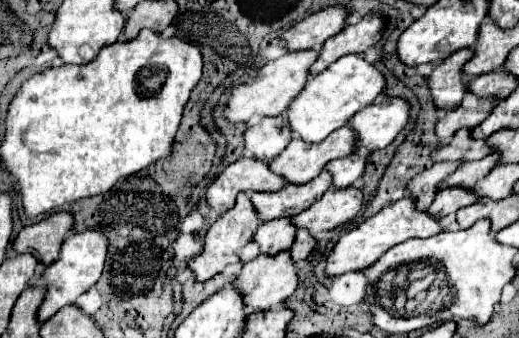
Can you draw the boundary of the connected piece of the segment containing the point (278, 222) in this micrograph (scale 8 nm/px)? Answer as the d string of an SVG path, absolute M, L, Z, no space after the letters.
M281 217L259 225L253 233L253 241L259 243L261 253L277 255L279 251L287 251L293 245L295 231L295 227L289 227L289 217Z

